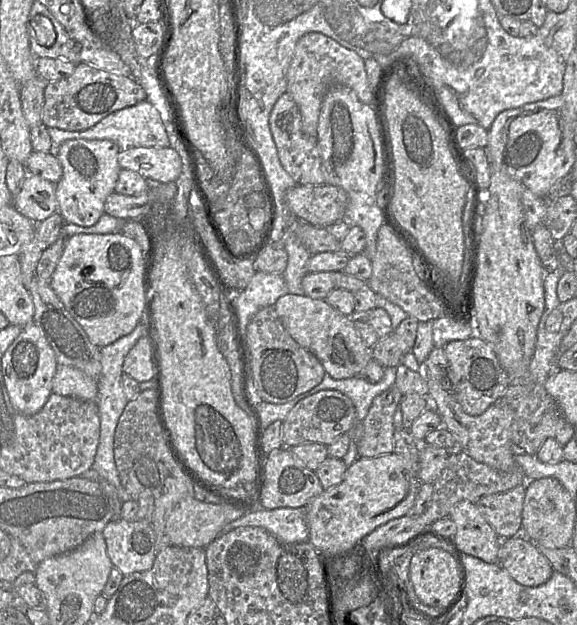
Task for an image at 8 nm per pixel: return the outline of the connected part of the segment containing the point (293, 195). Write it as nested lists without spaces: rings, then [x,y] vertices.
[[[329,184],[296,185],[287,191],[285,201],[298,220],[326,228],[344,218],[349,196],[342,188]]]

